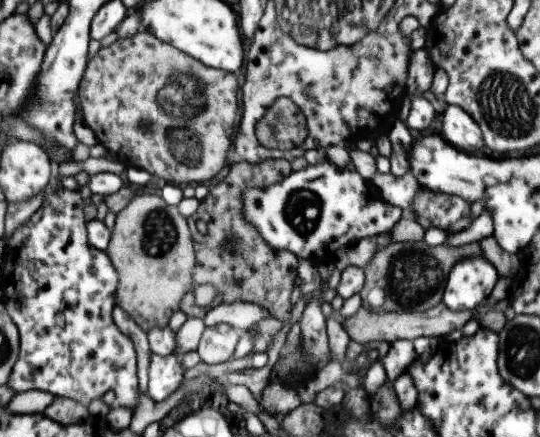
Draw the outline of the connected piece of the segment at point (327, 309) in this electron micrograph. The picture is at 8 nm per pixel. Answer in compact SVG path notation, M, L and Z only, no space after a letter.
M326 301L322 302L321 310L326 319L332 316L347 330L351 340L360 343L370 341L394 343L400 339L413 341L418 337L430 337L432 339L452 337L460 333L470 320L474 320L474 311L476 311L474 308L455 312L440 302L436 307L424 309L420 313L397 313L396 311L382 311L379 313L378 311L366 310L366 308L360 307L353 317L342 319L340 313L332 308L330 302Z

